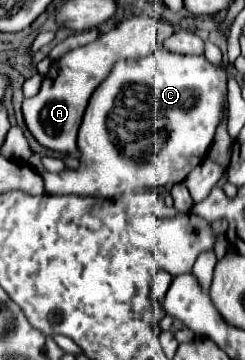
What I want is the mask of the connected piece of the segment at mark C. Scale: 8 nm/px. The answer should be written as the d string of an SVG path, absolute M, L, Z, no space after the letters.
M157 48L155 52L151 52L145 58L137 58L137 60L119 60L111 74L95 88L95 92L91 94L91 102L87 104L81 128L79 128L79 152L83 156L85 168L81 174L77 174L77 169L67 169L63 172L53 173L45 172L45 188L47 194L77 194L77 196L97 196L97 198L113 198L117 194L123 194L125 190L143 190L143 188L157 188L157 186L165 186L165 184L177 184L183 182L187 178L187 174L199 166L205 160L205 154L213 142L215 136L215 128L219 124L219 116L221 116L221 108L223 108L223 100L225 100L225 92L227 92L227 70L225 68L217 68L213 64L207 62L205 56L185 56L185 54L175 54L169 52L165 48Z

